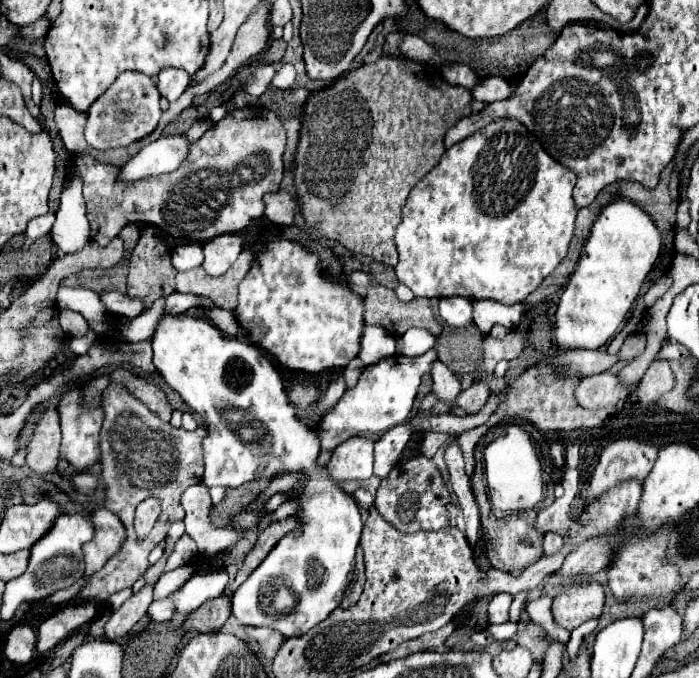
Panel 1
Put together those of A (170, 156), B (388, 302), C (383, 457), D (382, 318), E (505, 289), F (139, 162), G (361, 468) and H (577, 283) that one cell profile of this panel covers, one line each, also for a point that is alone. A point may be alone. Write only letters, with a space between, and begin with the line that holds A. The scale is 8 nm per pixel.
A F
B D
C
E
G
H

